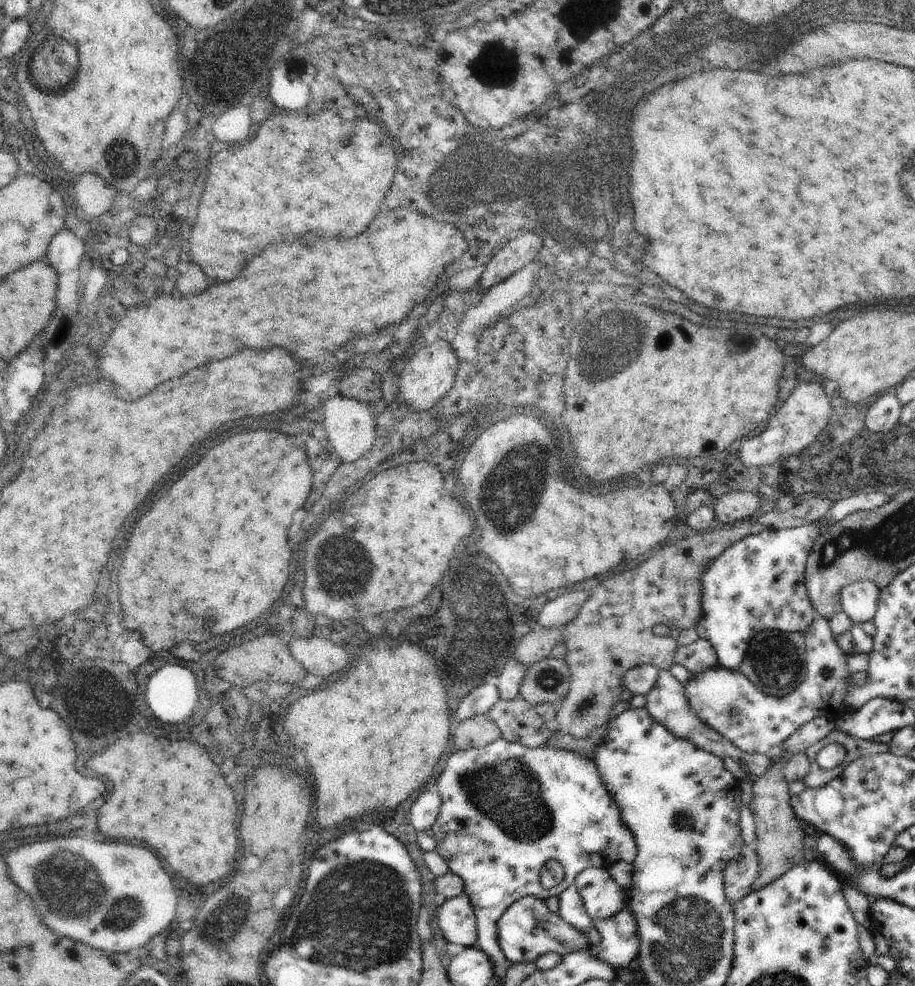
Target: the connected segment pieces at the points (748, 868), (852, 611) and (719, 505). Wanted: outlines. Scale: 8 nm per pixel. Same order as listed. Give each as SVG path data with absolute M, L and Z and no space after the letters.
M743 846L737 852L737 856L733 856L729 864L723 868L723 892L725 900L731 906L751 892L749 886L757 878L757 870L759 870L759 858L755 856L753 846Z
M871 582L849 584L841 590L841 612L847 616L847 620L851 620L853 626L873 622L877 592L879 590Z
M727 492L723 494L711 508L713 508L713 522L717 524L739 524L747 518L753 518L755 510L759 508L761 498L751 492Z

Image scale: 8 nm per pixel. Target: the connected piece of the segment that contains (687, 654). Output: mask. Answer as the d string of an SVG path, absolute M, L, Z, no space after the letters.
M697 640L691 646L677 648L675 666L683 666L691 676L697 676L705 670L711 670L713 666L719 666L719 664L717 664L717 656L715 656L713 648L707 642Z

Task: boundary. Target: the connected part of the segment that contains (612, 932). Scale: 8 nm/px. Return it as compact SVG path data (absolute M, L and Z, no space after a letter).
M613 864L613 866L609 868L609 876L613 878L613 882L615 882L615 884L623 890L623 894L625 894L623 908L621 908L617 914L613 914L611 918L603 920L603 922L593 922L593 928L599 932L601 942L599 942L597 946L589 946L589 948L591 948L591 954L593 954L595 958L601 958L603 962L607 962L609 966L613 966L613 970L615 970L615 968L623 968L623 966L631 964L631 962L637 958L641 940L639 940L639 926L637 926L637 918L635 918L633 910L629 908L631 894L633 894L633 890L631 890L631 888L633 888L633 882L631 882L633 870L631 870L627 864Z

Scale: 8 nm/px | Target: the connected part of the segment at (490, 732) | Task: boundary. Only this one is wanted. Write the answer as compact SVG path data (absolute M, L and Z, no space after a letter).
M483 714L483 716L471 716L463 720L453 734L453 746L457 750L467 750L467 748L483 748L491 744L493 740L501 738L499 728L493 724L493 720Z

